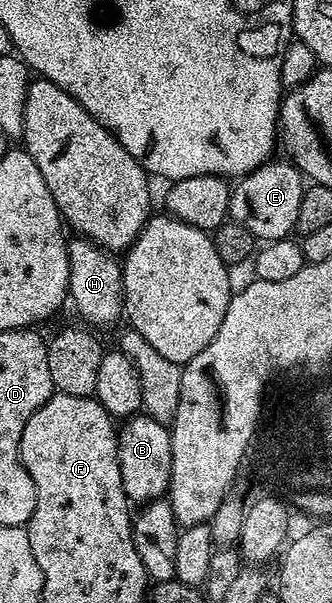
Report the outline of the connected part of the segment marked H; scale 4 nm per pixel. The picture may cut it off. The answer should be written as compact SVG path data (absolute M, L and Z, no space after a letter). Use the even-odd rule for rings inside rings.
M74 236L66 243L68 272L70 273L69 301L74 302L78 314L91 327L110 326L124 314L124 280L122 262L111 251L81 236Z

